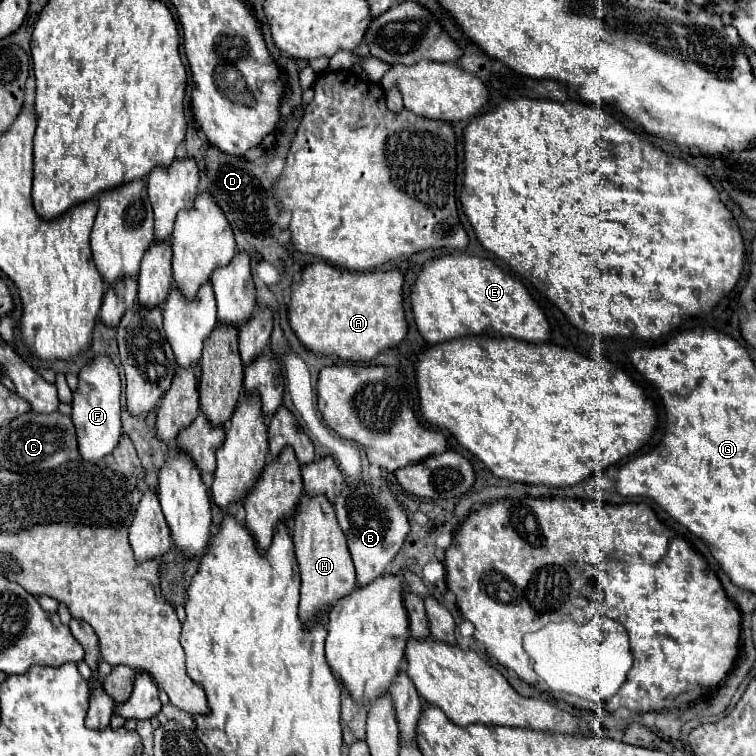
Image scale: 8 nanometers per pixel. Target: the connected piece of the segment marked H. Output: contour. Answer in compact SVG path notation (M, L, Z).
M302 492L298 508L292 520L292 538L296 546L296 560L302 576L300 590L300 618L306 622L316 620L316 614L322 612L322 622L328 620L328 612L334 602L356 588L356 570L346 546L344 532L336 520L334 506L324 494L310 496Z

